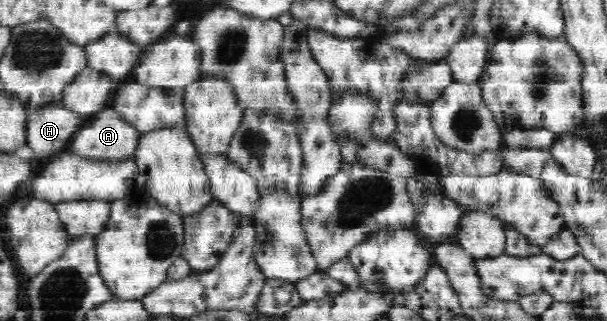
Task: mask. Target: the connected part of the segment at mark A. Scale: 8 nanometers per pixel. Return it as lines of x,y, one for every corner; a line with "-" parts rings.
113,108
104,109
73,138
73,153
95,160
124,160
134,156
141,132

